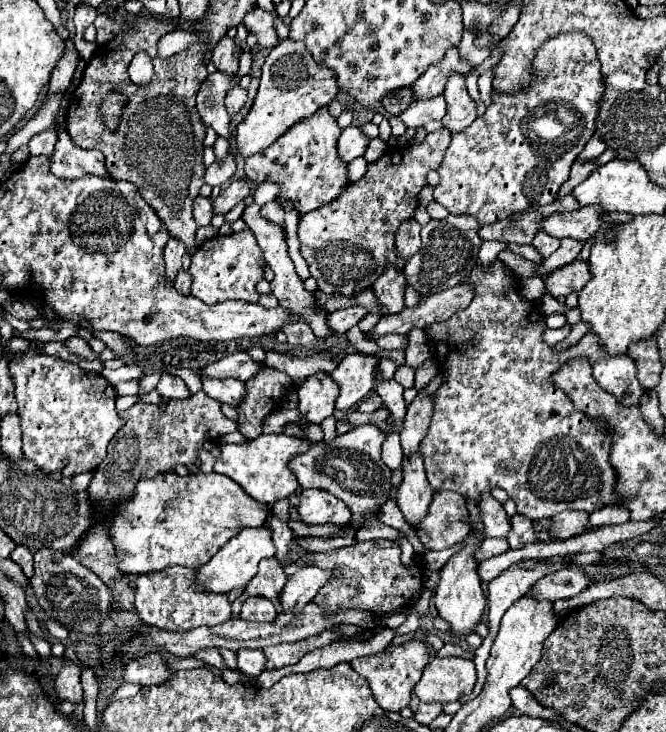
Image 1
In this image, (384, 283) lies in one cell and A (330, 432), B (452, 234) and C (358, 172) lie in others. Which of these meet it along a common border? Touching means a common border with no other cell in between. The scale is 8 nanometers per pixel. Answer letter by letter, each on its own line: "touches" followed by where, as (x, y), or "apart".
A: apart
B: touches (404, 276)
C: apart

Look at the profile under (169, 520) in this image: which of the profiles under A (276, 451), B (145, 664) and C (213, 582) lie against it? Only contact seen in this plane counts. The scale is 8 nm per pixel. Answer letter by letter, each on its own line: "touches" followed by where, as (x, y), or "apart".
A: touches (242, 488)
B: apart
C: touches (228, 542)

